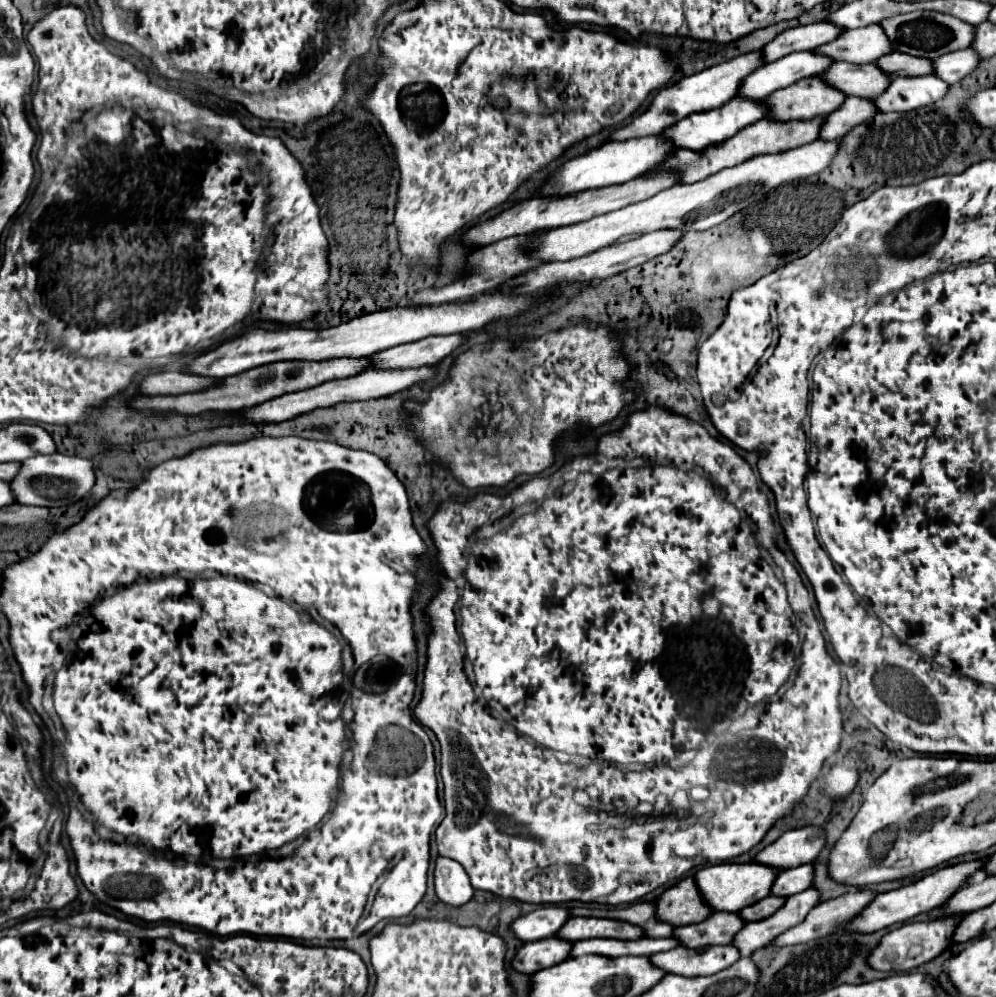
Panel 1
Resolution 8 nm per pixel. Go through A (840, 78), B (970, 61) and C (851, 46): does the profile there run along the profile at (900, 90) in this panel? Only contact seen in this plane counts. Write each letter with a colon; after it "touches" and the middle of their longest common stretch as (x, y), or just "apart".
A: touches (883, 90)
B: touches (941, 79)
C: apart

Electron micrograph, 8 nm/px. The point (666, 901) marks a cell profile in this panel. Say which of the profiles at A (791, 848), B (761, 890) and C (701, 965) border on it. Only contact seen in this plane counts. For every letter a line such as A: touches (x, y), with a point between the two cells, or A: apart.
A: apart
B: touches (701, 896)
C: apart

